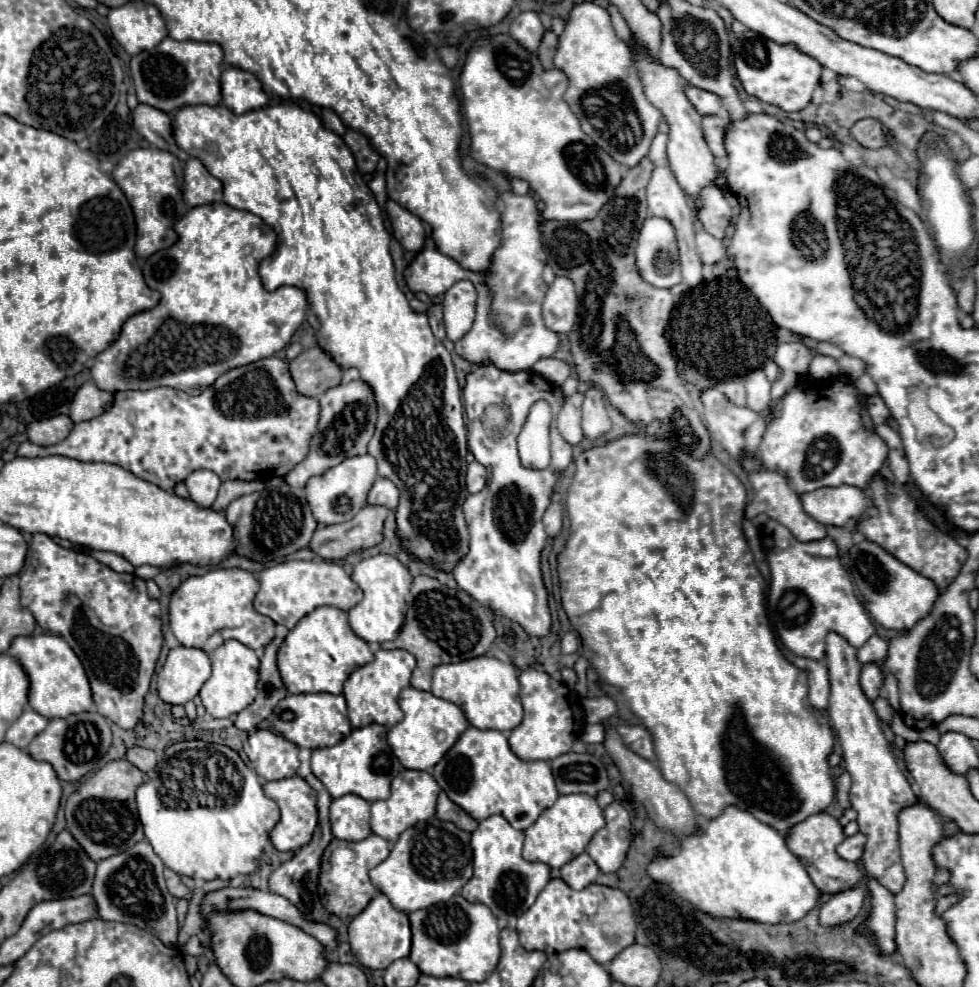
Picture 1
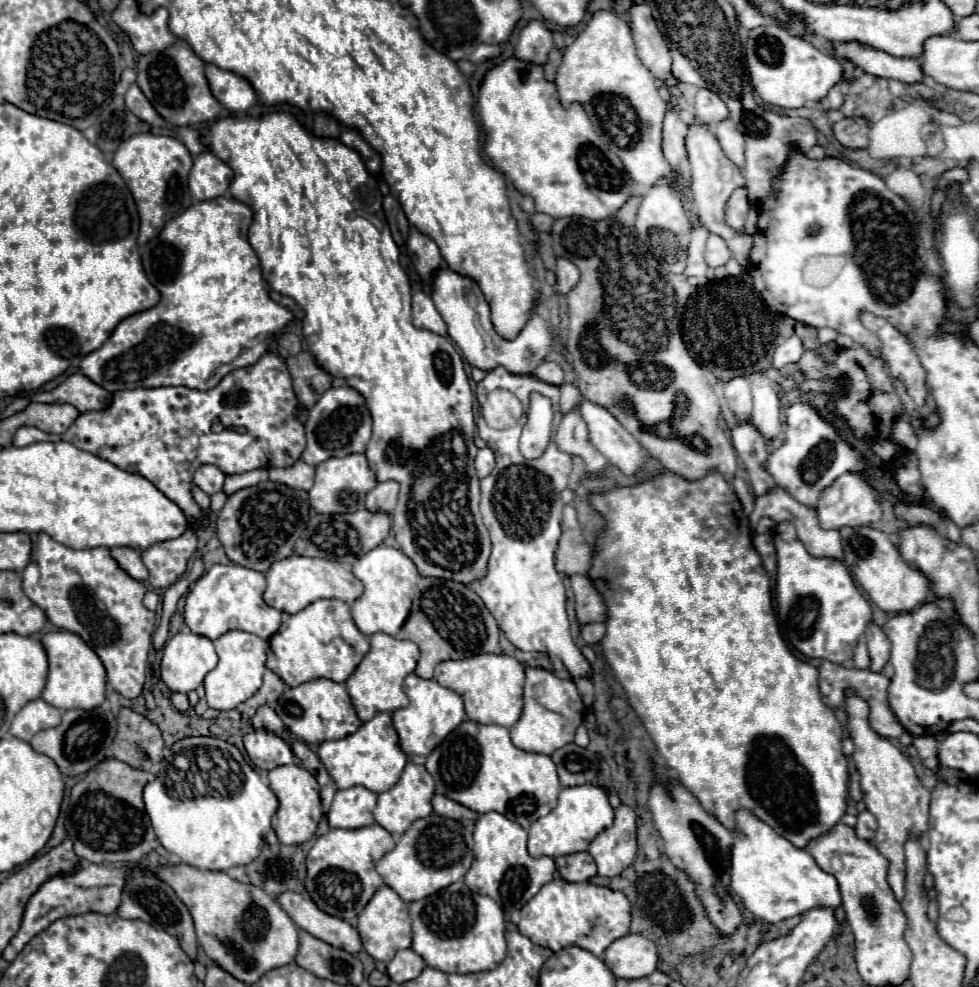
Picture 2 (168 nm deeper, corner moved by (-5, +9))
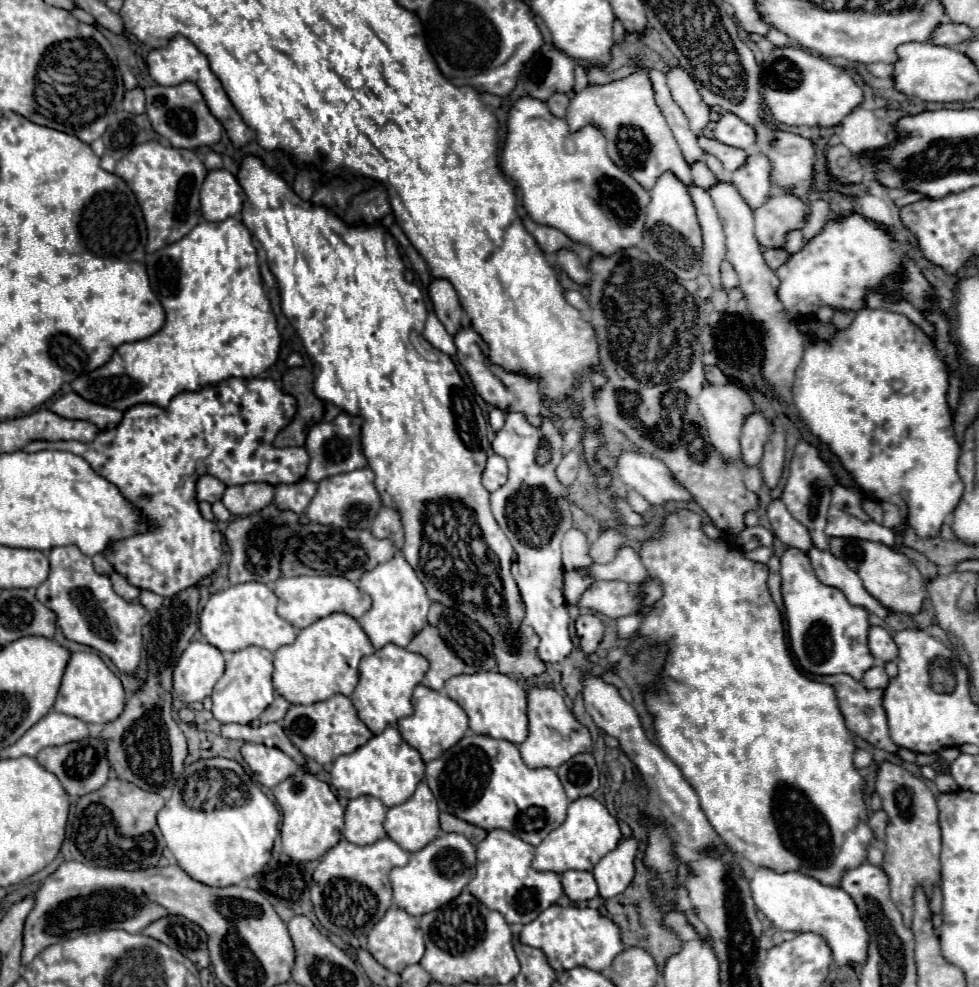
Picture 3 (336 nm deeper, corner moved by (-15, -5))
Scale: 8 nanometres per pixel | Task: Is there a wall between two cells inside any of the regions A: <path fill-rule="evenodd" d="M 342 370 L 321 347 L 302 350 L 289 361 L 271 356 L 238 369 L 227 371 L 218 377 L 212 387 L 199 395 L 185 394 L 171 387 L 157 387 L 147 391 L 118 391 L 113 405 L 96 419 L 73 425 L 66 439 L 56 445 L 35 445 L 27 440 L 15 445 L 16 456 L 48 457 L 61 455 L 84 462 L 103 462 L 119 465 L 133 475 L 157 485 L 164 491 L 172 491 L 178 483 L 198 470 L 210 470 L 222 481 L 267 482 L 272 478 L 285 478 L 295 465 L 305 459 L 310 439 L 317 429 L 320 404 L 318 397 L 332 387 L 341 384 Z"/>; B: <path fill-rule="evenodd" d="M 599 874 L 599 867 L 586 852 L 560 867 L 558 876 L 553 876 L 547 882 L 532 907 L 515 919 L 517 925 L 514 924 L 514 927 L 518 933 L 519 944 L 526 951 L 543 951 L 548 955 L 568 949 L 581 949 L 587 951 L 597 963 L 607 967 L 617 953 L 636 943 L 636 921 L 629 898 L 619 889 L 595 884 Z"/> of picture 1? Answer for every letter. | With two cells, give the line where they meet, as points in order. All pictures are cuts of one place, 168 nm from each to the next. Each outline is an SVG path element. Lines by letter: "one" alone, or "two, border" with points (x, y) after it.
A: two, border (288, 361), (288, 373), (294, 382), (295, 388), (304, 396), (317, 398)
B: two, border (557, 876), (575, 889), (580, 889), (587, 884), (594, 883)

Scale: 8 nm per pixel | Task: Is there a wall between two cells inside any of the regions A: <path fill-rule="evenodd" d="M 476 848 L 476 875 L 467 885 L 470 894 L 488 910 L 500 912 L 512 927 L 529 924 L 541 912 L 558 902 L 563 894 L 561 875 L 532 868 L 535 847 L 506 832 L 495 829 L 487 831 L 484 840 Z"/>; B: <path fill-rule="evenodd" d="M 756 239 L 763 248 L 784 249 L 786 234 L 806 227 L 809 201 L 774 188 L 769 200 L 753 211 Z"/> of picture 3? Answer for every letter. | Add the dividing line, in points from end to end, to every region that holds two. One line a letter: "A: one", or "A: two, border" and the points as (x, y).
A: one
B: one

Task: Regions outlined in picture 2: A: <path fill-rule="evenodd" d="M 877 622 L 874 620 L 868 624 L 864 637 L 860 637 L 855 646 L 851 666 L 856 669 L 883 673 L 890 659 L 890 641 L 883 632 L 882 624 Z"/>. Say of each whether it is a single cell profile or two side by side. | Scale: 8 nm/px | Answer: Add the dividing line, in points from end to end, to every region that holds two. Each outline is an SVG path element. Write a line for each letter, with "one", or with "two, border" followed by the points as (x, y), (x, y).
A: two, border (863, 637), (870, 662), (869, 668)

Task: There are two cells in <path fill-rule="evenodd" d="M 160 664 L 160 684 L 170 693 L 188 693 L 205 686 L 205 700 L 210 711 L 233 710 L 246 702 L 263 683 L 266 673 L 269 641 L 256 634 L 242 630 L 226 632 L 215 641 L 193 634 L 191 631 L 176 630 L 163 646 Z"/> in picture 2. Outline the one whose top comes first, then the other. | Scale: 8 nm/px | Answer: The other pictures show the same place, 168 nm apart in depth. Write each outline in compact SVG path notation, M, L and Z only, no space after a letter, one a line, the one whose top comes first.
M176 630L163 646L162 664L160 664L160 684L170 693L188 693L203 685L206 674L218 665L215 644L209 638L193 634L191 631Z
M232 630L213 643L219 660L218 665L204 677L205 700L210 711L214 708L214 710L233 710L234 713L242 702L246 702L262 686L263 676L267 669L269 641L250 632Z

